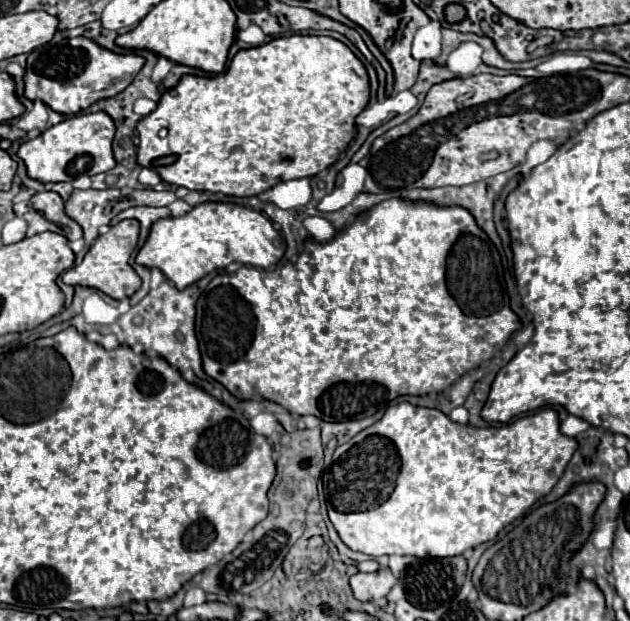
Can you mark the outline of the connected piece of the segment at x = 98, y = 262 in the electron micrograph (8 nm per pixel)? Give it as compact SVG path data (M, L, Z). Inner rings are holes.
M126 219L126 221L120 221L118 225L110 227L108 233L100 235L94 241L94 245L88 249L86 257L82 259L82 263L68 269L62 275L62 281L66 285L80 285L80 287L98 289L118 301L124 297L132 297L140 287L140 277L136 275L136 271L130 267L128 261L130 261L130 255L138 243L138 231L140 231L140 227L138 227L136 219Z

